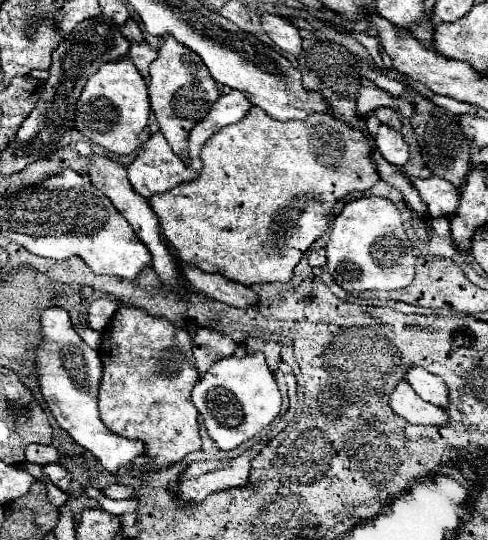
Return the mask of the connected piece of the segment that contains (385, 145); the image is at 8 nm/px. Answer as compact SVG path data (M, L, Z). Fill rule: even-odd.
M379 126L379 134L375 136L377 142L377 150L381 152L381 156L395 166L403 166L409 160L409 146L405 144L403 136L395 130L391 130L389 126Z

